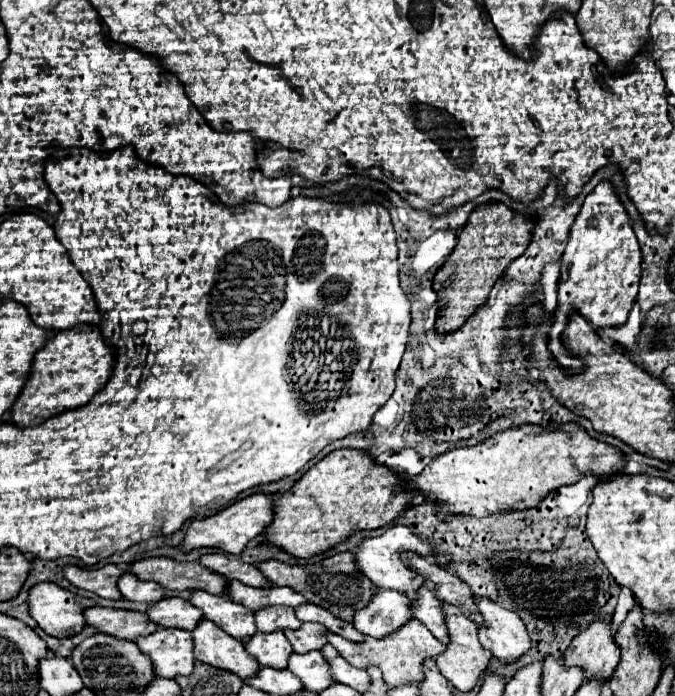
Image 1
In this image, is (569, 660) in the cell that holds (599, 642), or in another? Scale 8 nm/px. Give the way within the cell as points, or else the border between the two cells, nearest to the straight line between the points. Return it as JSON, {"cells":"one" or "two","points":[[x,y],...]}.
{"cells":"one","points":[[595,652]]}

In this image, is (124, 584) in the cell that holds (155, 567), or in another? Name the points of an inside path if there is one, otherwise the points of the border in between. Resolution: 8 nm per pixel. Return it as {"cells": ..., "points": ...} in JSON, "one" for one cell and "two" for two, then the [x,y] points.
{"cells":"two","points":[[127,571],[129,573],[132,573],[133,575],[136,575],[140,580],[154,581],[158,584],[161,584],[165,589],[167,589]]}

